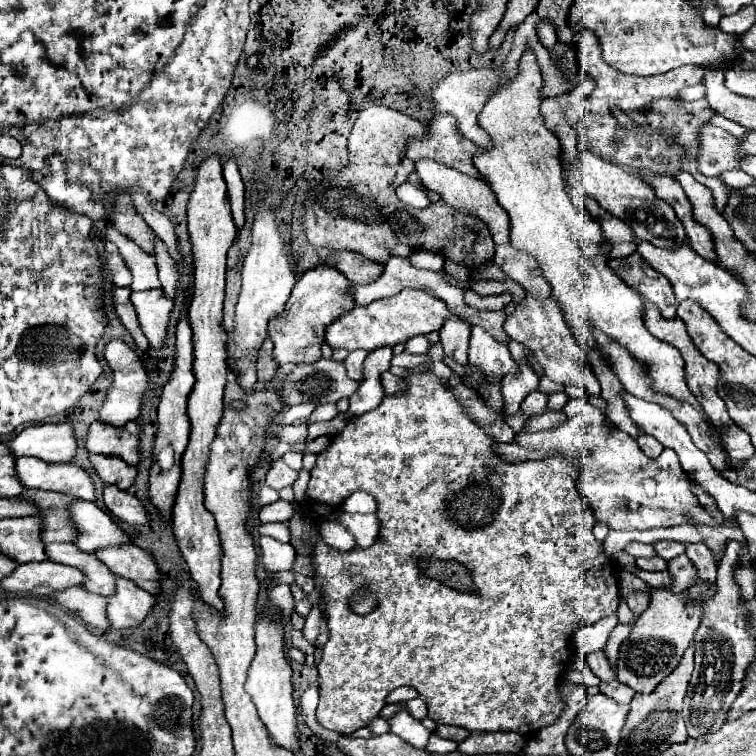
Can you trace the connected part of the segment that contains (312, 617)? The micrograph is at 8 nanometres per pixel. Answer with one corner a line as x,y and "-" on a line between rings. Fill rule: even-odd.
312,607
312,611
308,613
308,617
306,617
306,625
304,625
304,629
302,629
302,633
304,633
304,637
308,639
308,643
316,643
316,637
318,637
318,633
320,633
320,619
322,619
322,611
318,609
318,607

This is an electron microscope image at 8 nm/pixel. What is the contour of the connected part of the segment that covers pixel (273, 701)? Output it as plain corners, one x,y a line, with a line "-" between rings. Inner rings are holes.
260,619
256,625
256,657
250,665
248,671
248,681
246,681
246,691
250,693
258,717
264,723
270,741
276,747
292,751
300,739
298,735
298,723
296,723
296,705
292,699
292,669
288,659
284,657
284,631
282,625
274,619

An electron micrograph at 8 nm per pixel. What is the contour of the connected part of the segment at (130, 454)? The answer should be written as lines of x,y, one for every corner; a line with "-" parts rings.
94,421
88,429
84,445
88,453
98,453
106,457
112,455
112,457
120,457
128,465
136,465
138,463
136,431
140,431
140,427
134,421
122,427
108,427
100,421

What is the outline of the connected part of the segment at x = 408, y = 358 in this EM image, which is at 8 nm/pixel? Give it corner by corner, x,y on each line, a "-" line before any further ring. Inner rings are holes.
400,353
400,355
394,355
392,357
392,365
398,365
398,367
412,367
412,365
418,365
422,361
426,361
428,355
410,355
410,353

